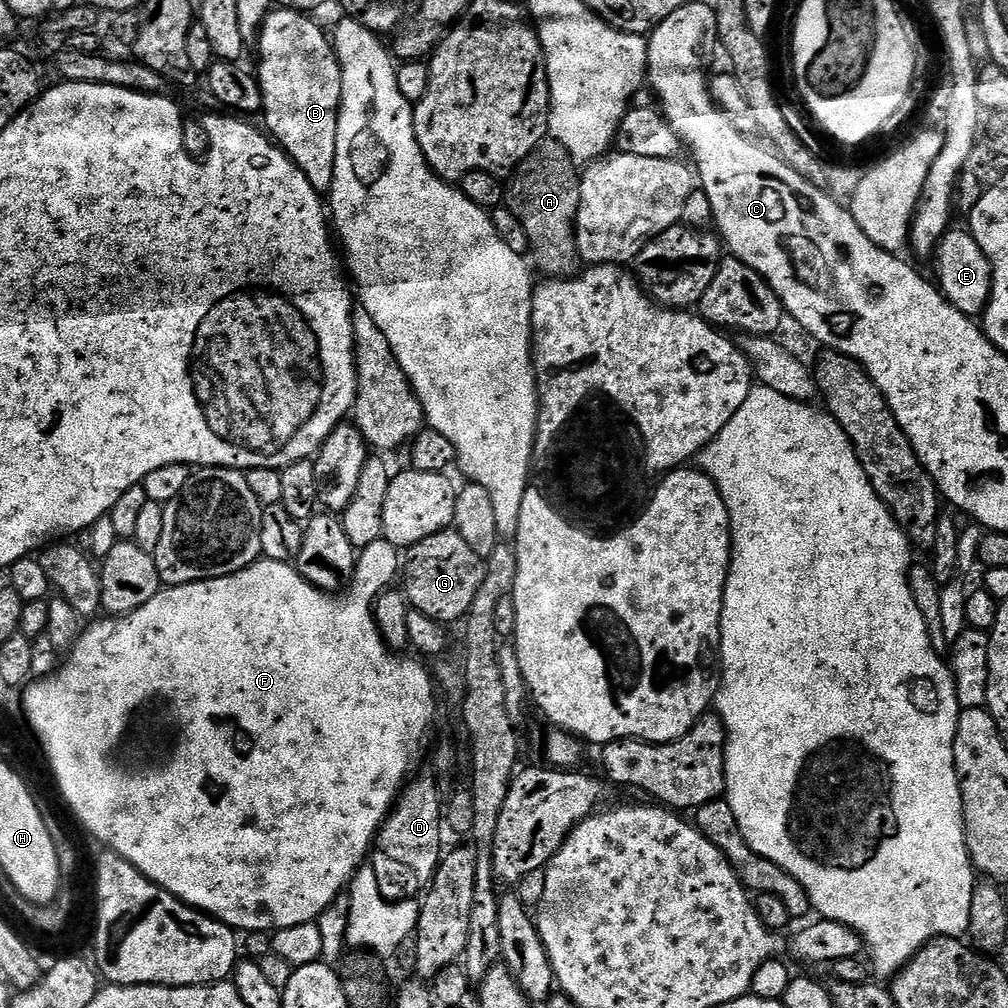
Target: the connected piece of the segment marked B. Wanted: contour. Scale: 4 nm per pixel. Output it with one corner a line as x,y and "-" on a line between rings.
289,6
277,7
269,12
267,19
264,20
262,27
259,29
260,35
260,64
258,63
258,75
260,85
264,91
264,108
268,112
268,120
272,123
271,131
278,137
279,143
285,151
288,151
293,160
304,169
311,177
313,184
322,189
328,190
332,187
332,175
336,172
336,151
338,150
338,124
340,116
340,104
343,102
343,70
341,62
337,56
337,49
333,41
328,41
328,36
324,33
324,28
316,20
311,20
309,13
304,10
297,10

